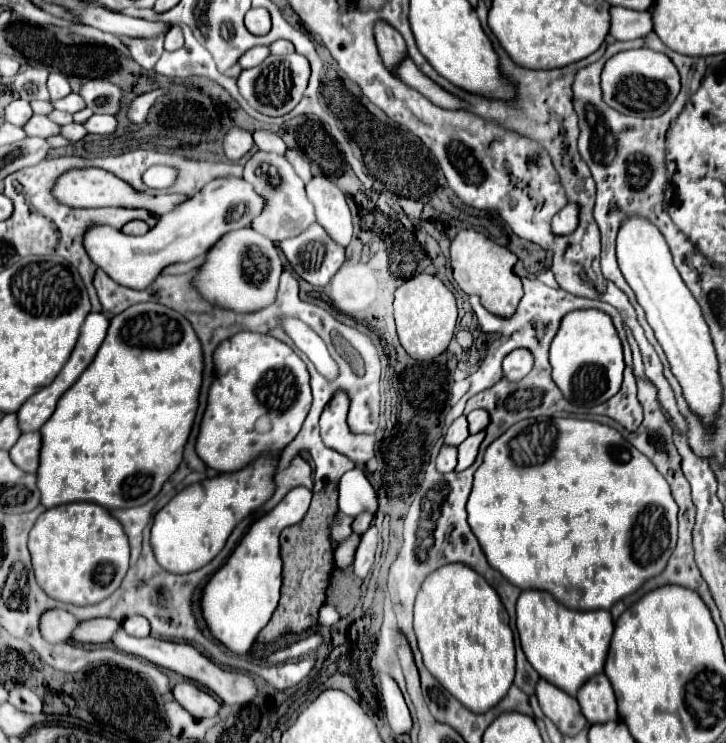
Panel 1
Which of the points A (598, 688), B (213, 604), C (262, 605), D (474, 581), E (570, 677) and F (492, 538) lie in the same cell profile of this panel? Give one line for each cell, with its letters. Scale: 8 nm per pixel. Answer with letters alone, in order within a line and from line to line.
A
B C
D
E
F

